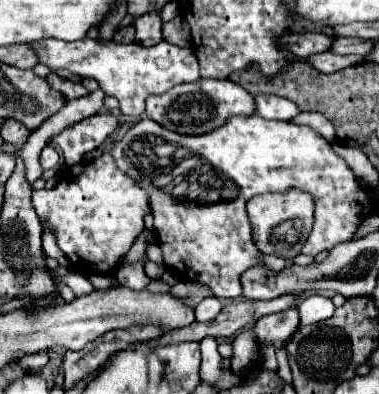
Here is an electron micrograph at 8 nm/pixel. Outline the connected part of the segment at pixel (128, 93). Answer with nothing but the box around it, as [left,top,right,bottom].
[31,39,199,117]

